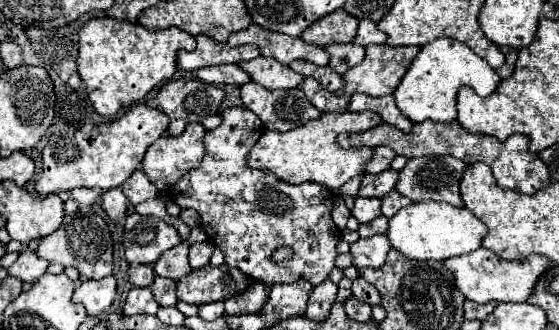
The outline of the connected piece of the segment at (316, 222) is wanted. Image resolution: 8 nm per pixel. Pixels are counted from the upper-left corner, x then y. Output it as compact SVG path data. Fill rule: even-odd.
M227 108L221 112L221 126L215 130L207 130L205 134L205 156L203 164L199 168L193 168L175 184L169 192L173 202L181 208L193 208L199 212L201 228L209 236L209 240L223 250L225 262L229 266L239 268L253 280L261 282L263 286L271 284L283 284L283 282L295 282L299 278L309 280L313 286L321 284L329 272L335 268L335 256L337 256L337 238L341 236L341 230L335 226L331 218L333 208L333 194L315 182L303 182L299 186L291 186L283 180L277 180L273 174L251 170L247 166L247 154L251 146L259 140L263 130L261 120L247 108ZM275 246L291 246L293 256L283 262L273 262L271 256L275 252Z

